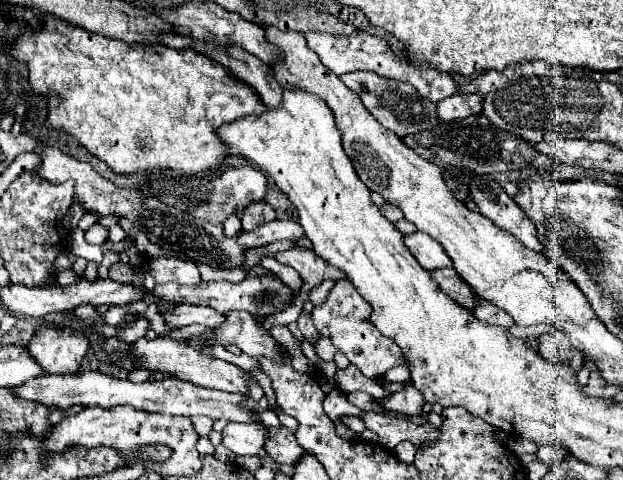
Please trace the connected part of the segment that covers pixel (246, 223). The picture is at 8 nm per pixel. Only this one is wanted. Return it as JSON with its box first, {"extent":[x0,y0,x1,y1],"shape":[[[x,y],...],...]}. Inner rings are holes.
{"extent":[241,203,277,231],"shape":[[[255,203],[255,205],[251,205],[251,207],[247,207],[243,211],[241,223],[243,223],[243,229],[245,231],[251,231],[251,229],[255,229],[261,223],[273,221],[275,217],[277,215],[275,215],[275,211],[273,211],[273,207],[269,203]]]}

